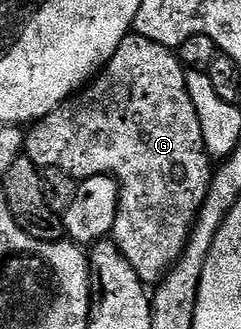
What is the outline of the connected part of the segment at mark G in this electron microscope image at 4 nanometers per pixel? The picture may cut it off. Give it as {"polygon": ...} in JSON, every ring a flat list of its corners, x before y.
{"polygon":[[135,33,120,42,114,57,87,86,27,128,23,154,38,168,62,169,77,181,110,175,120,184,118,217,110,239,146,285,159,283,184,252,214,174,214,160,202,141,202,124,186,89,186,68,179,54]]}

